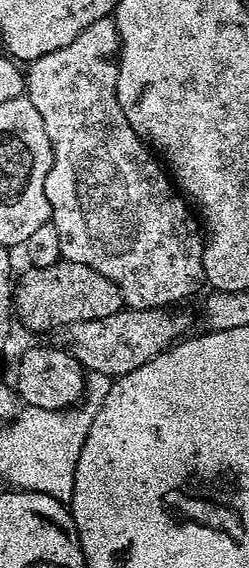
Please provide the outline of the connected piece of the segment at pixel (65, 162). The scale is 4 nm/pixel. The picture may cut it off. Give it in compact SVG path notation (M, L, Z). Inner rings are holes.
M111 17L93 21L93 25L89 25L89 29L85 29L85 33L77 33L75 40L69 41L69 45L64 45L62 49L53 49L53 53L45 53L45 57L40 59L30 60L29 66L26 68L26 97L29 101L33 101L37 113L41 113L41 121L45 121L45 133L49 133L51 142L53 162L45 177L45 197L51 206L50 223L57 229L57 233L61 233L63 259L69 263L89 265L89 269L97 269L97 273L101 273L101 277L109 277L109 281L113 281L113 285L117 285L124 304L130 310L144 311L154 307L170 308L172 305L179 305L175 303L181 302L182 299L189 298L199 286L204 286L203 245L205 239L201 234L200 220L193 214L188 200L173 186L168 172L161 166L160 160L153 154L152 148L144 143L141 136L129 125L129 121L125 121L125 113L121 113L121 105L117 101L118 68L119 34L115 20Z

